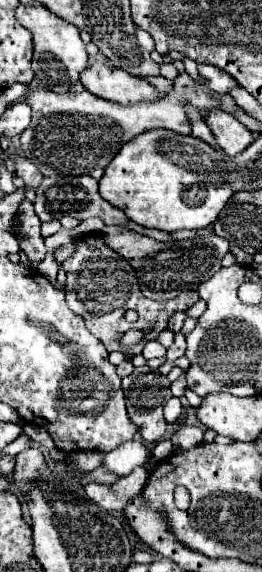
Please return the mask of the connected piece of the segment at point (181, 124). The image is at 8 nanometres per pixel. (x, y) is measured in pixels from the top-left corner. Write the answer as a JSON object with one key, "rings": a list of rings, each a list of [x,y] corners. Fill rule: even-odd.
{"rings":[[[181,72],[173,80],[171,92],[161,96],[157,102],[121,106],[97,98],[87,90],[79,94],[31,90],[23,100],[31,106],[33,118],[29,128],[21,134],[21,150],[25,158],[33,160],[33,164],[37,164],[39,172],[45,176],[53,176],[53,172],[91,172],[93,168],[105,168],[125,142],[145,130],[167,128],[187,136],[191,134],[187,106],[193,106],[201,118],[205,118],[215,106],[221,106],[221,100],[207,94],[187,72]]]}

